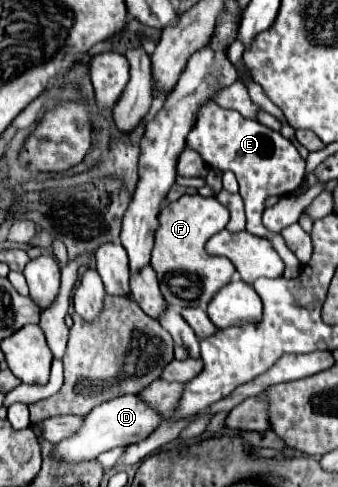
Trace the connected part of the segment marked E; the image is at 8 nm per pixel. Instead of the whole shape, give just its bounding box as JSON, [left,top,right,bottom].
[187,103,305,279]

